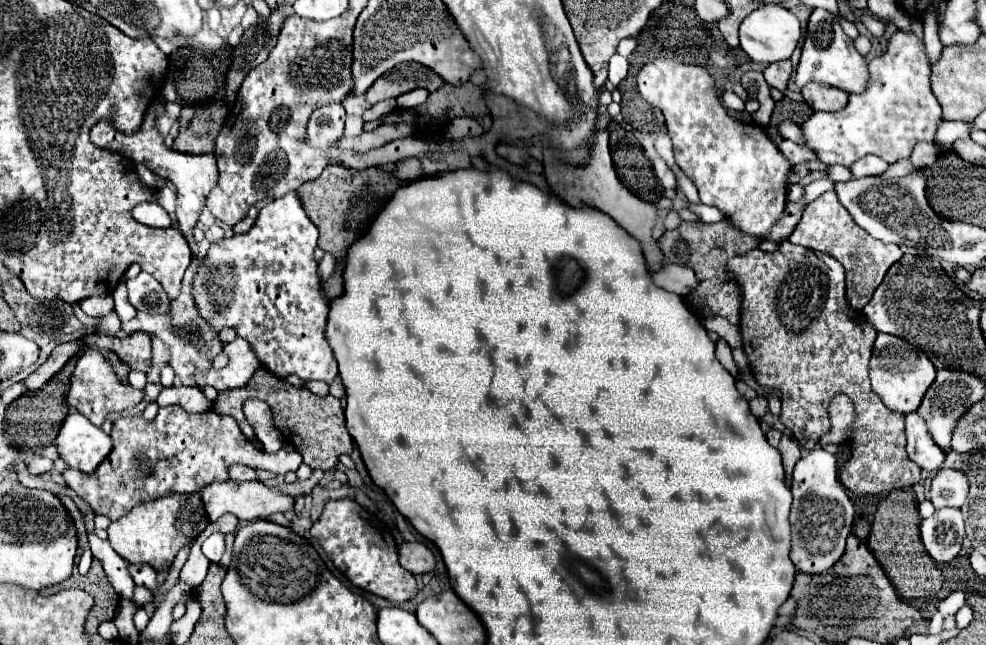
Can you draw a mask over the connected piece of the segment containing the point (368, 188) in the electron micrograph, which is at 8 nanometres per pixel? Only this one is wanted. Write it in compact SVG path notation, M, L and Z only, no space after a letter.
M331 165L321 173L321 177L307 181L303 187L299 187L299 197L307 209L307 215L319 229L319 247L337 257L335 273L327 281L323 281L323 293L327 299L335 299L343 293L343 269L349 247L369 231L373 219L387 205L391 195L399 187L405 187L409 183L411 181L403 181L395 173L381 167L353 171L349 167Z

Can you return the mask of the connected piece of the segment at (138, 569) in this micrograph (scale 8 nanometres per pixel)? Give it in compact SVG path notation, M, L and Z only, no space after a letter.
M130 564L128 567L135 585L143 585L149 591L157 589L157 571L148 564Z

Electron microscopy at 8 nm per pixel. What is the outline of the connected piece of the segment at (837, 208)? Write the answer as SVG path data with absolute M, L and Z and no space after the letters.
M827 191L827 193L819 195L805 207L803 217L801 217L797 229L791 233L789 241L795 245L813 249L813 251L823 251L823 253L835 255L837 261L847 271L847 301L851 303L853 309L859 309L859 311L869 303L873 291L883 281L887 269L903 257L903 251L899 249L899 245L883 243L883 241L871 237L859 225L855 225L855 221L851 221L851 215L847 213L847 209L843 209L843 205L839 203L835 191Z

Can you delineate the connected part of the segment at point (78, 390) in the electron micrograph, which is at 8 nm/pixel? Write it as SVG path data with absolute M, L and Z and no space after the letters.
M85 347L81 357L77 359L75 371L71 375L71 389L67 395L67 401L71 407L75 407L79 413L83 413L93 425L100 427L111 411L123 411L135 407L143 399L143 391L133 389L131 385L123 385L113 371L111 363L91 347Z

